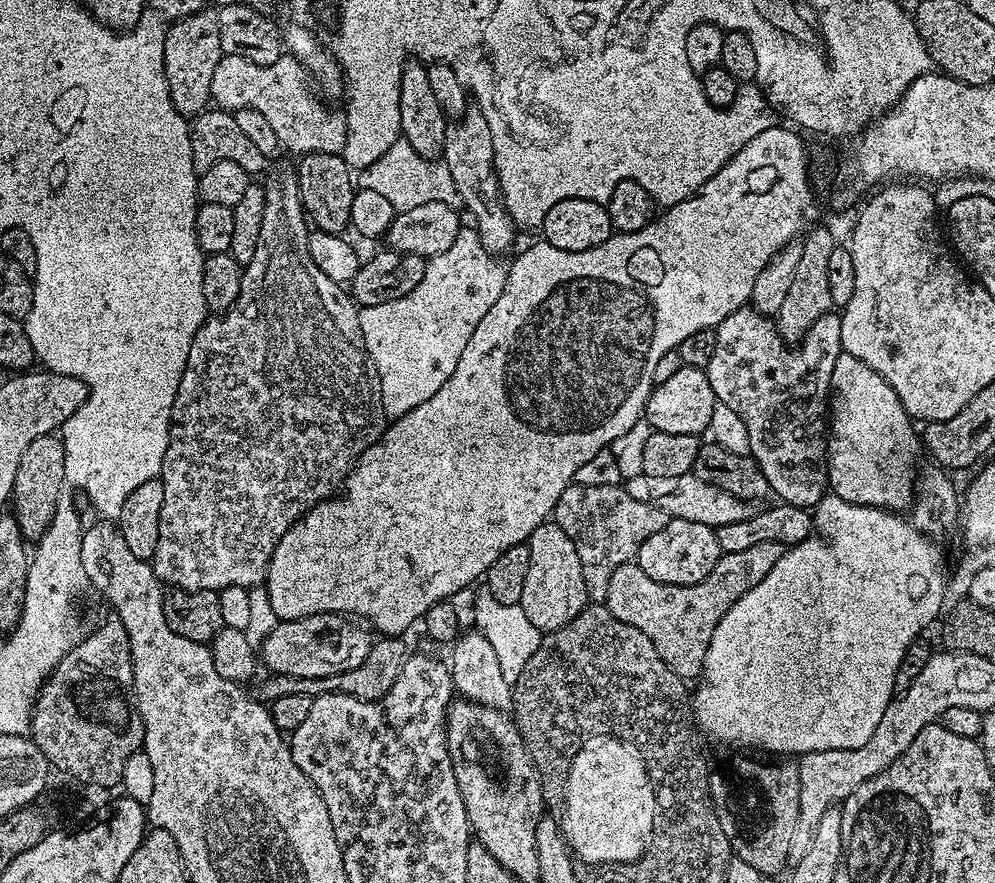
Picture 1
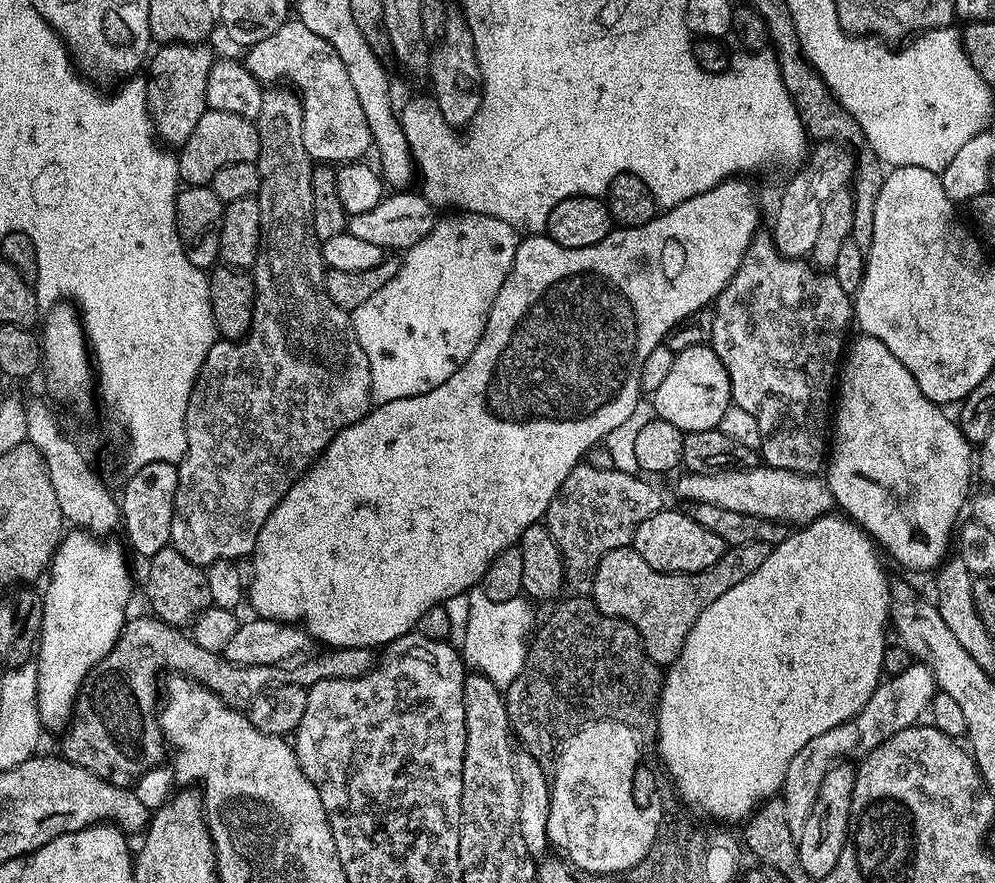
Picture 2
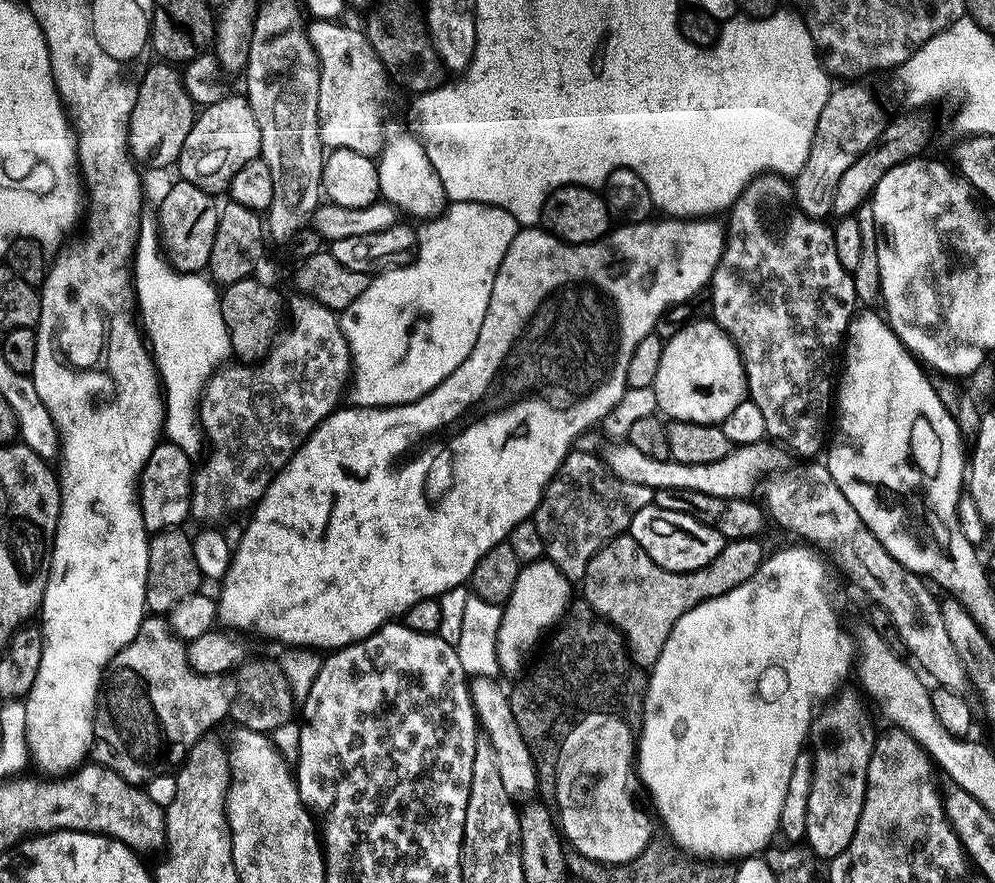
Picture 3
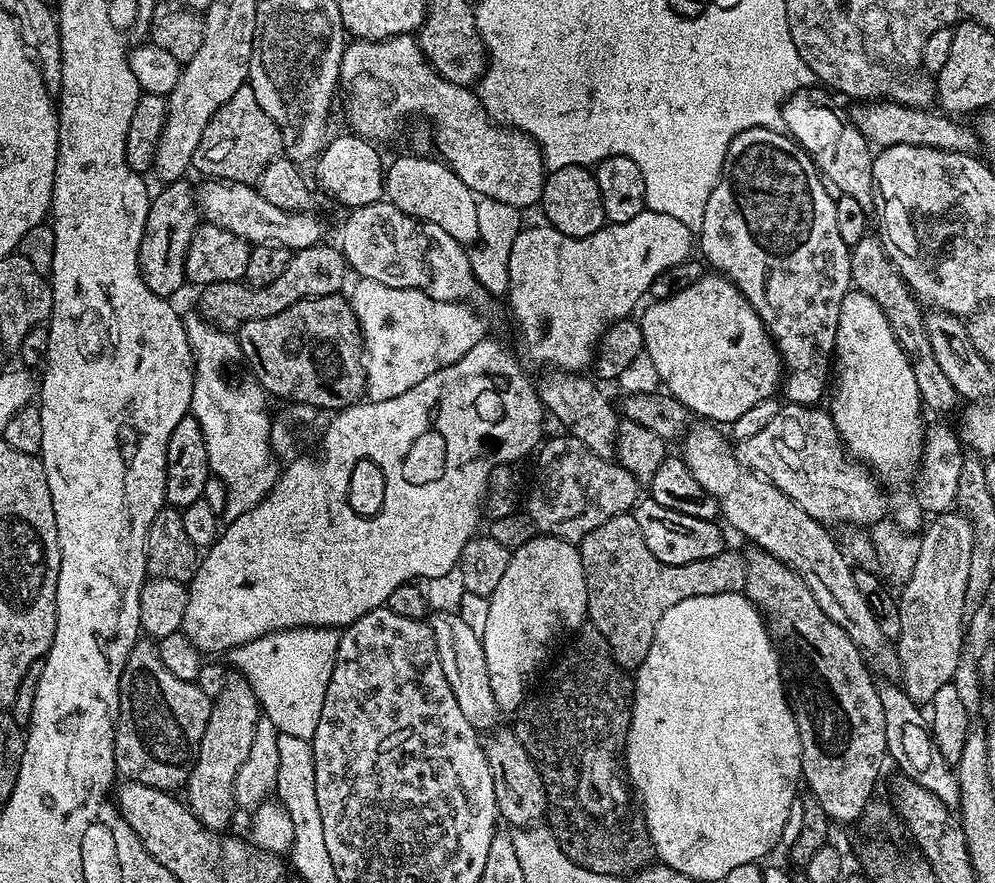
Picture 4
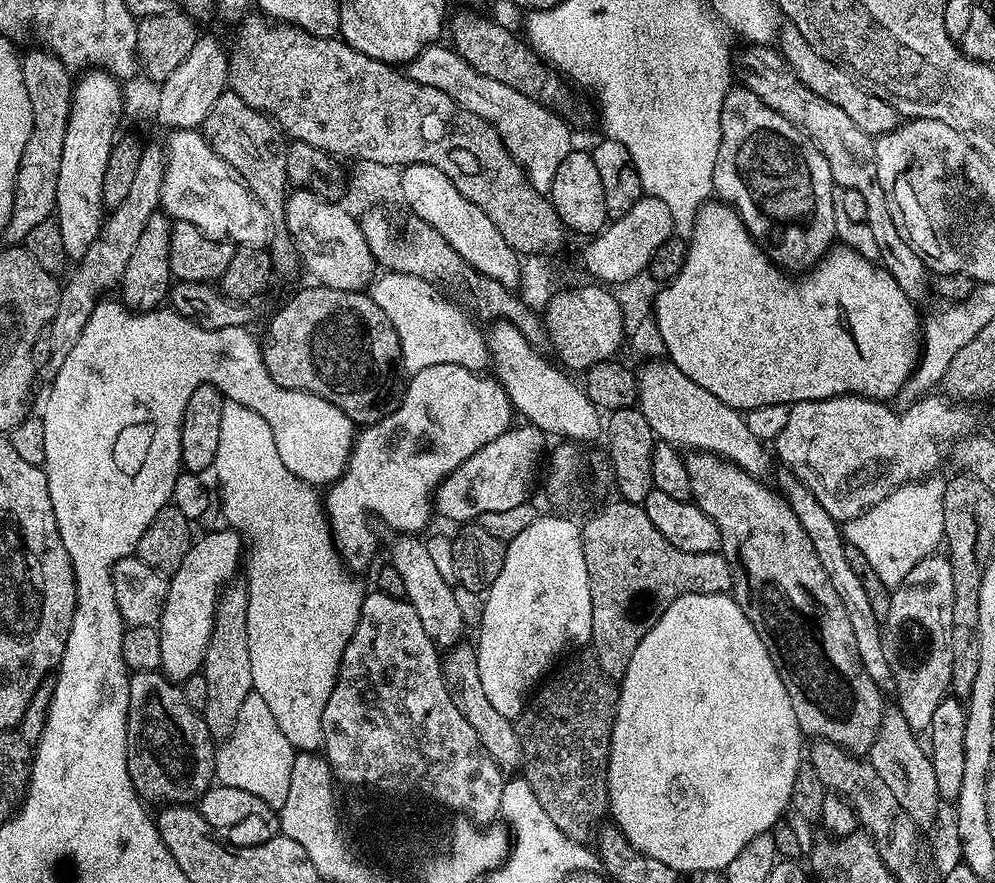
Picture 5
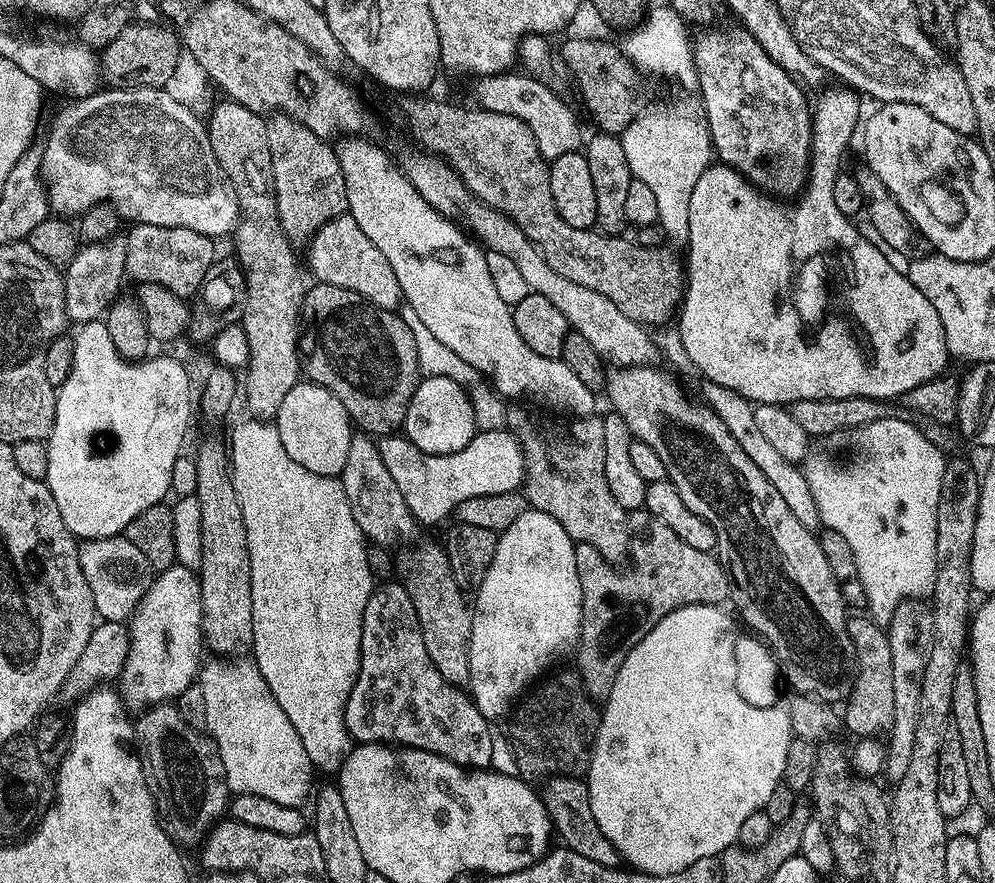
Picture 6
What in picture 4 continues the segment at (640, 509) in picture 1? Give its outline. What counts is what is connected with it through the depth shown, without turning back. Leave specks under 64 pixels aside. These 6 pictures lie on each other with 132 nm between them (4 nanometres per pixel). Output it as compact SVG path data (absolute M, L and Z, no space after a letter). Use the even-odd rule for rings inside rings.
M559 434L553 440L545 439L535 453L536 469L532 472L532 485L528 488L528 508L526 514L534 522L537 533L545 536L557 536L563 540L579 542L590 530L598 530L602 522L614 518L623 512L632 512L642 496L642 486L622 465L613 459L594 454L578 438Z

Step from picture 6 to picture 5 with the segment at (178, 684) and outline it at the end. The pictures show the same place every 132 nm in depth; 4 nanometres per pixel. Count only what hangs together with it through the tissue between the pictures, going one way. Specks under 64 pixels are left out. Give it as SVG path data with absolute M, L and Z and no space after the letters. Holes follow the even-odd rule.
M227 531L197 535L186 550L186 558L182 558L182 566L178 566L178 570L171 573L168 581L168 594L158 623L162 642L160 668L163 675L173 682L183 682L203 669L220 593L235 577L232 575L235 574L236 567L239 564L241 567L245 541L239 532Z

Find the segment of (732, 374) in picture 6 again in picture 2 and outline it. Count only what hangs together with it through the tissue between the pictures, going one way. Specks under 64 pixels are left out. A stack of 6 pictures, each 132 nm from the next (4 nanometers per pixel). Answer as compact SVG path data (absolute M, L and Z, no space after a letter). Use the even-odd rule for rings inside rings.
M703 344L690 346L690 350L682 350L675 355L670 374L650 396L657 417L678 426L685 434L719 428L722 414L732 403L732 391L730 378L718 354L708 344Z

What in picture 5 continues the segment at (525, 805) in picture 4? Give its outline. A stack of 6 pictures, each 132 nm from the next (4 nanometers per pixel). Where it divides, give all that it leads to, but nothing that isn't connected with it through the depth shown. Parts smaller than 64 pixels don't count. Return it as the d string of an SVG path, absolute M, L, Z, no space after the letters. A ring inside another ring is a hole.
M461 642L456 647L447 649L442 656L442 667L446 690L450 694L454 706L458 706L462 718L466 718L466 722L470 722L470 726L474 726L474 734L478 734L478 742L482 742L486 754L490 754L490 758L494 758L494 762L501 770L519 769L524 755L522 746L518 742L516 725L502 714L498 714L498 710L494 710L494 706L490 706L490 702L486 699L475 647L471 643Z

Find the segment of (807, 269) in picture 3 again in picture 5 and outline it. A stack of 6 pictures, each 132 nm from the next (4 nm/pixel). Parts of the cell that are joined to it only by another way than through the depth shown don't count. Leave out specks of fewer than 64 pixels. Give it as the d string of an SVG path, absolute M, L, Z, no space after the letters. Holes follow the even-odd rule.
M736 86L728 91L726 98L722 102L720 141L718 142L718 158L714 162L712 191L723 203L729 204L731 208L736 209L736 212L740 215L740 220L746 226L746 230L777 268L787 270L792 274L803 273L805 270L811 268L817 260L821 260L821 258L828 253L829 248L833 247L837 237L834 226L833 201L832 198L830 198L832 186L832 175L830 174L830 166L826 163L826 158L822 158L822 154L816 148L815 142L812 141L798 125L794 122L790 122L786 118L782 118L782 114L778 114L778 110L770 110L770 106L766 106L766 102L762 102L762 98L758 98L748 88Z

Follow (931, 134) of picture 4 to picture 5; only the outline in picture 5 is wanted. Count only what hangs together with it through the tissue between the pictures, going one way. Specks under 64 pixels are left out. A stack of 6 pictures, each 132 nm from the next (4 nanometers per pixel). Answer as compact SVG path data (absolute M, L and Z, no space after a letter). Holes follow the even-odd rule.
M787 22L781 23L778 28L779 40L778 51L784 57L784 61L792 67L794 74L798 74L798 78L806 82L806 86L810 86L814 94L826 98L826 102L831 102L833 106L840 107L854 122L854 126L858 126L858 130L875 138L894 130L902 123L900 113L894 110L894 106L890 106L890 102L870 94L845 68L840 68L837 64L822 58L818 50L814 50L814 46L810 46L810 42L802 38L802 32L796 26Z

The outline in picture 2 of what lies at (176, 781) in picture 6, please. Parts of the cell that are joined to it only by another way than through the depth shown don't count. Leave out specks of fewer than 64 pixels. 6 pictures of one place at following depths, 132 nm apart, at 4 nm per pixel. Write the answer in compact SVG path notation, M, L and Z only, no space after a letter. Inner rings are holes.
M151 614L140 616L137 620L129 619L120 631L116 644L90 670L90 674L80 684L80 692L76 696L76 704L72 707L72 718L68 721L63 733L59 751L65 760L74 762L106 782L123 788L135 785L136 779L146 770L157 767L160 760L165 759L166 745L164 736L160 732L158 719L158 680L156 675L163 668L172 668L173 673L187 674L200 681L215 692L229 708L247 709L248 705L264 689L273 687L273 669L267 664L262 666L238 666L234 662L225 660L220 652L211 652L198 646L191 635L185 634L179 628L172 628L163 624Z

